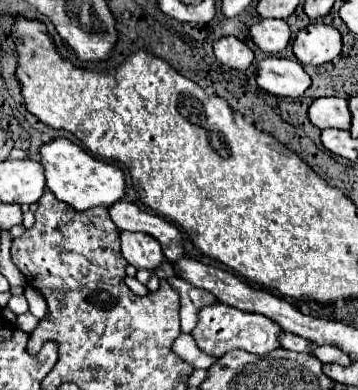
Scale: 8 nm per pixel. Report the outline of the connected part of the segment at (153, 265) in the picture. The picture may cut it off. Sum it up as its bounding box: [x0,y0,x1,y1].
[121,231,165,271]

